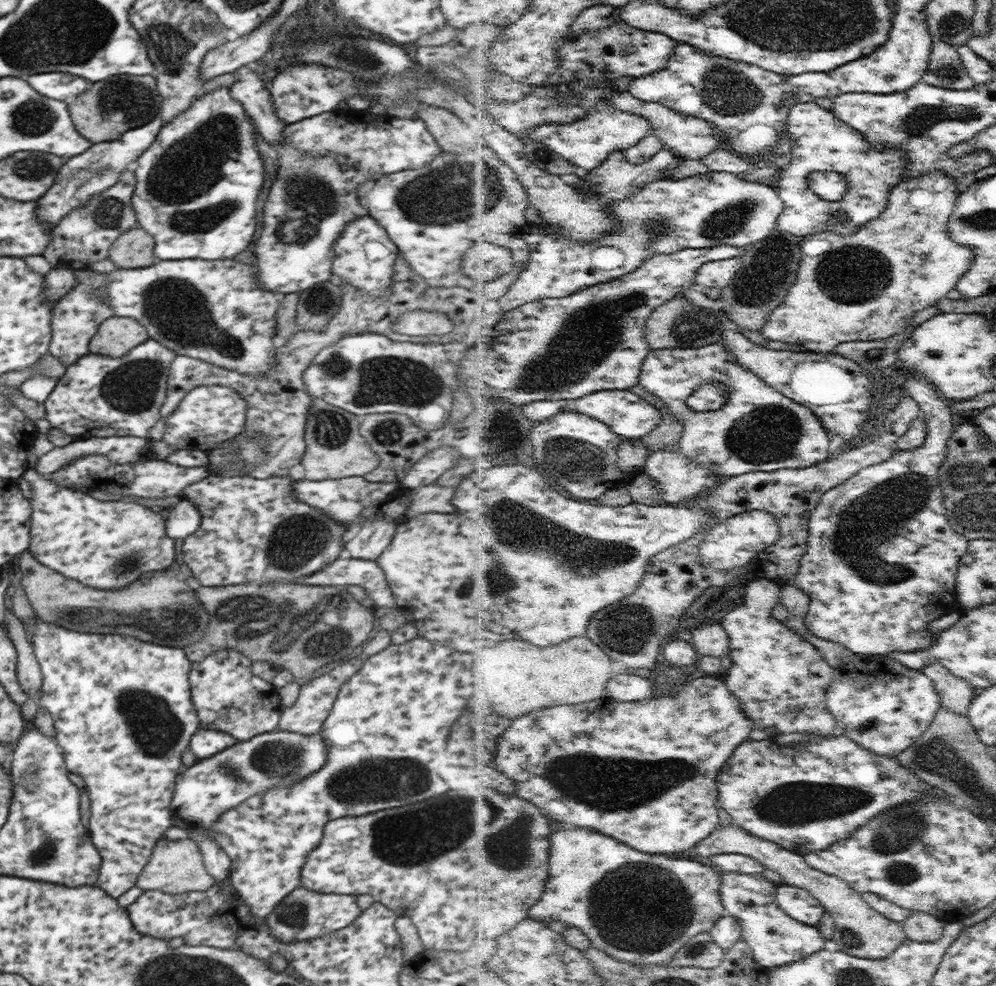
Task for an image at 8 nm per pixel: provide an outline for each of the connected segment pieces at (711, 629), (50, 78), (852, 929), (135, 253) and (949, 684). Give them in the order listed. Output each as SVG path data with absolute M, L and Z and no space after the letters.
M722 623L696 630L690 639L701 656L724 658L732 653L731 638Z
M45 72L27 76L30 86L46 98L63 101L68 96L78 96L86 90L86 80L65 72Z
M735 823L733 826L719 826L712 836L703 840L696 848L701 856L707 858L708 862L717 854L736 853L751 856L760 860L767 868L778 871L783 876L784 884L807 888L821 900L827 912L835 918L837 929L833 940L844 952L859 957L888 958L909 938L904 924L878 912L878 909L865 899L863 893L852 888L843 878L813 868L804 855L788 850L771 840L754 836Z
M140 228L130 229L110 246L108 259L118 269L147 267L159 261L154 256L154 237Z
M930 662L921 671L929 676L941 696L941 706L958 715L967 715L970 703L975 697L973 686L957 677L940 662Z

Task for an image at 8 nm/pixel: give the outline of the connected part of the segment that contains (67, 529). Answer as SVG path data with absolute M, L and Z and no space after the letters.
M29 468L21 476L21 481L29 484L32 505L30 546L28 552L40 564L63 574L67 579L77 580L90 588L114 590L126 588L139 576L150 571L166 571L176 552L174 539L165 531L166 518L143 505L119 500L116 502L100 501L80 490L60 486L45 475Z

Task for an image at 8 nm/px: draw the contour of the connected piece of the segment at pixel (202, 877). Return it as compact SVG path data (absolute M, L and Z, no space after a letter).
M160 838L154 845L149 864L146 864L138 875L135 886L143 891L162 891L172 895L192 891L202 892L216 882L205 869L202 851L194 839L170 841Z

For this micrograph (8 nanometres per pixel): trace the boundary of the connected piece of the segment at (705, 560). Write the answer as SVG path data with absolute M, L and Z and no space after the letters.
M766 510L750 511L729 518L718 523L718 526L708 533L705 543L701 546L702 564L718 570L737 570L750 566L760 552L779 541L779 529L777 517Z

